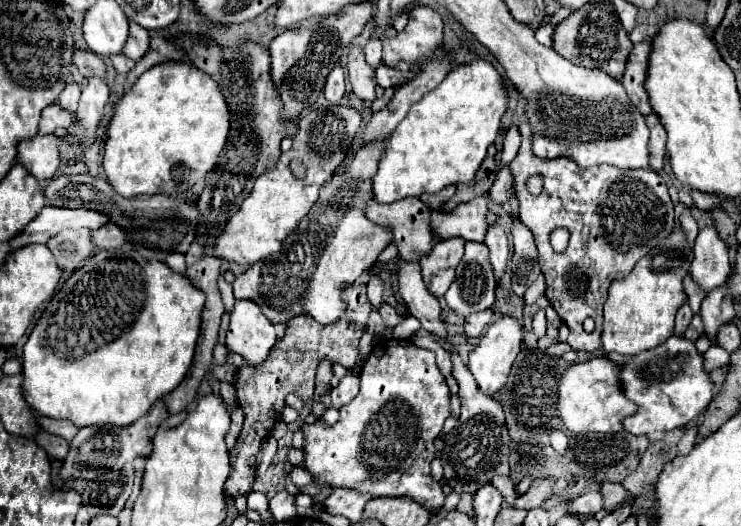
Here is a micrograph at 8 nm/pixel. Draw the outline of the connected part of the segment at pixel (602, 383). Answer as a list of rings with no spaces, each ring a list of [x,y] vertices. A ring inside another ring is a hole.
[[[595,356],[587,362],[573,364],[569,370],[563,372],[559,382],[557,414],[571,432],[615,434],[623,430],[621,420],[637,412],[637,404],[631,404],[629,400],[625,400],[621,392],[621,384],[617,384],[617,368],[621,368],[621,364],[605,356]]]

